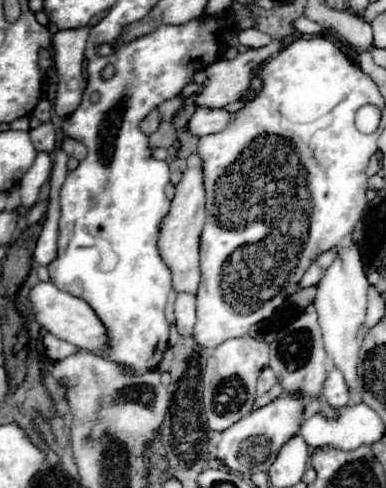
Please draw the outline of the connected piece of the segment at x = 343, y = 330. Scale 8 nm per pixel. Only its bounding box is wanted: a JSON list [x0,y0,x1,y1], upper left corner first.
[314,243,368,401]

